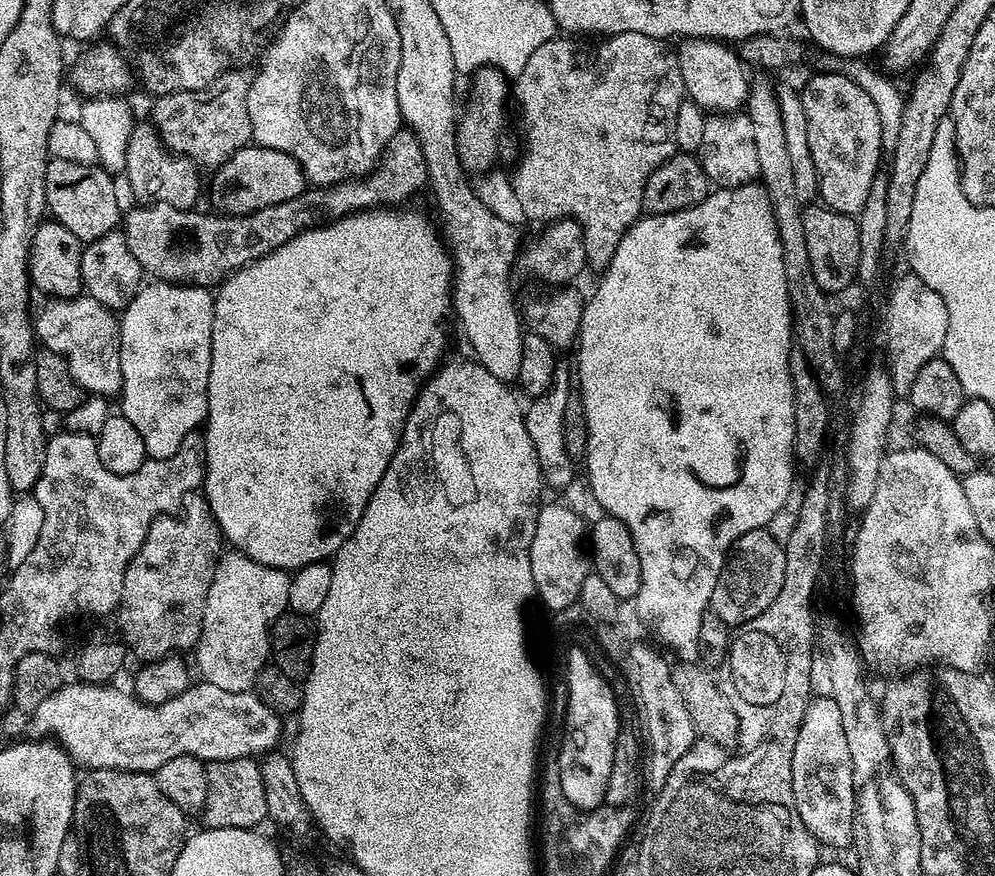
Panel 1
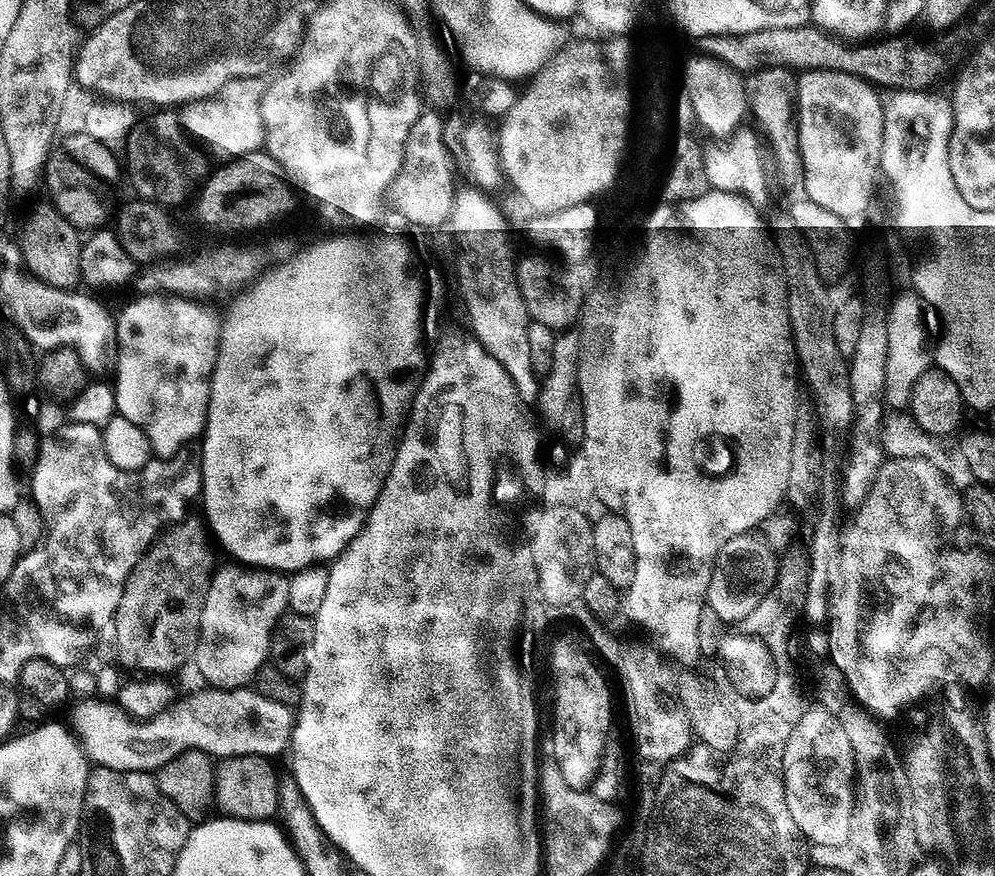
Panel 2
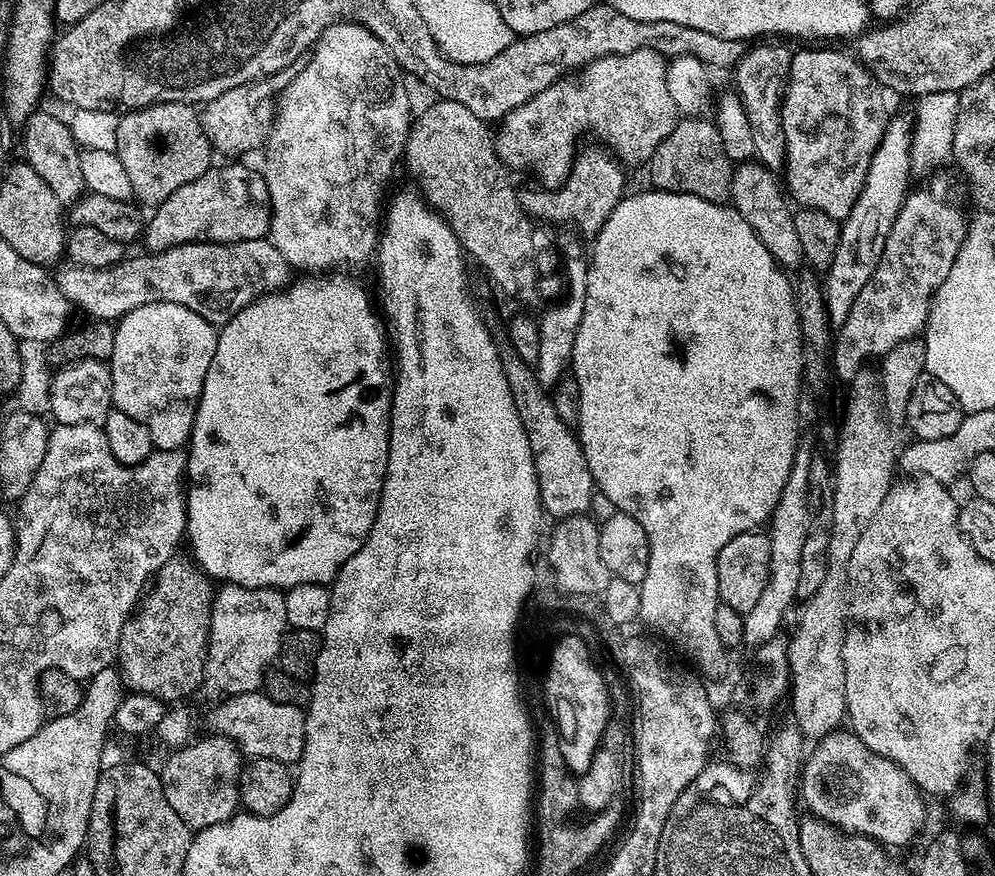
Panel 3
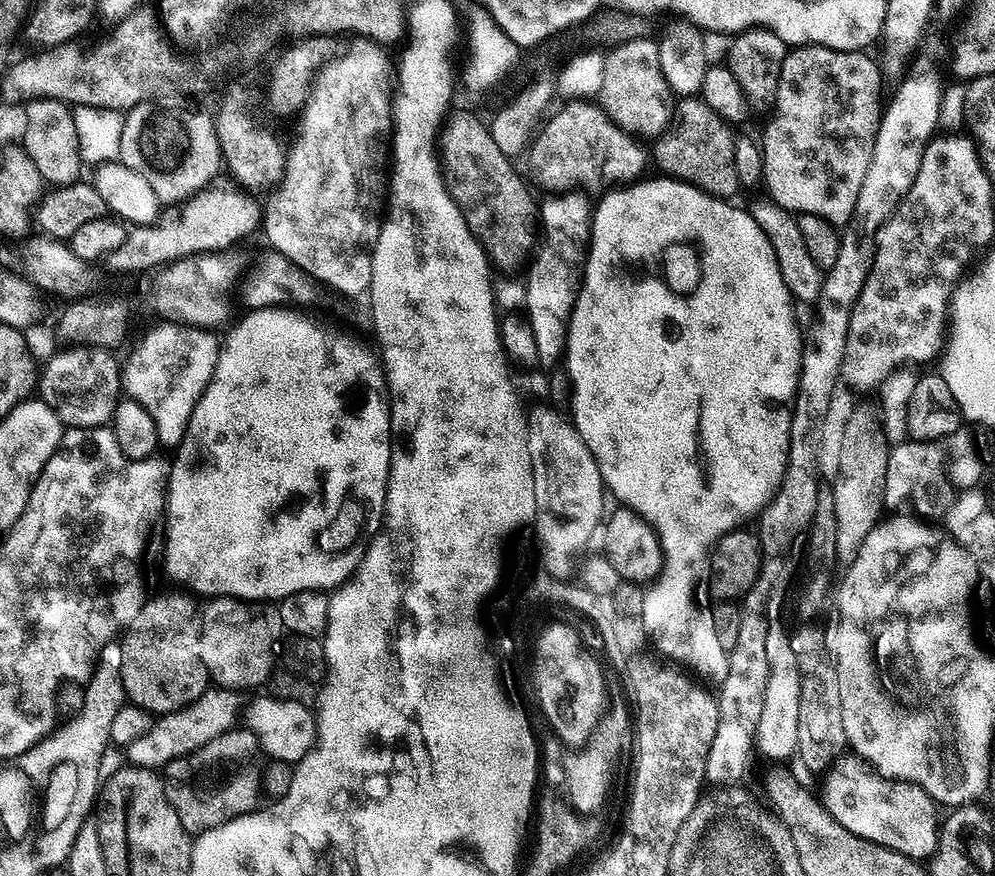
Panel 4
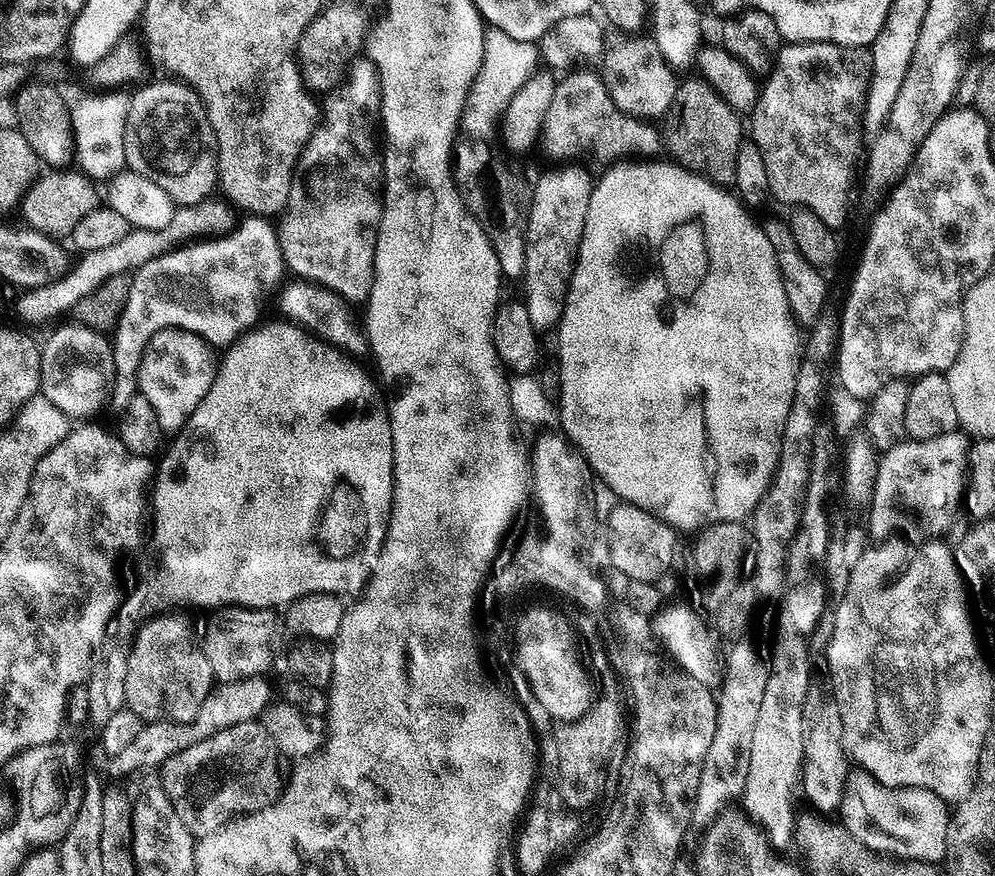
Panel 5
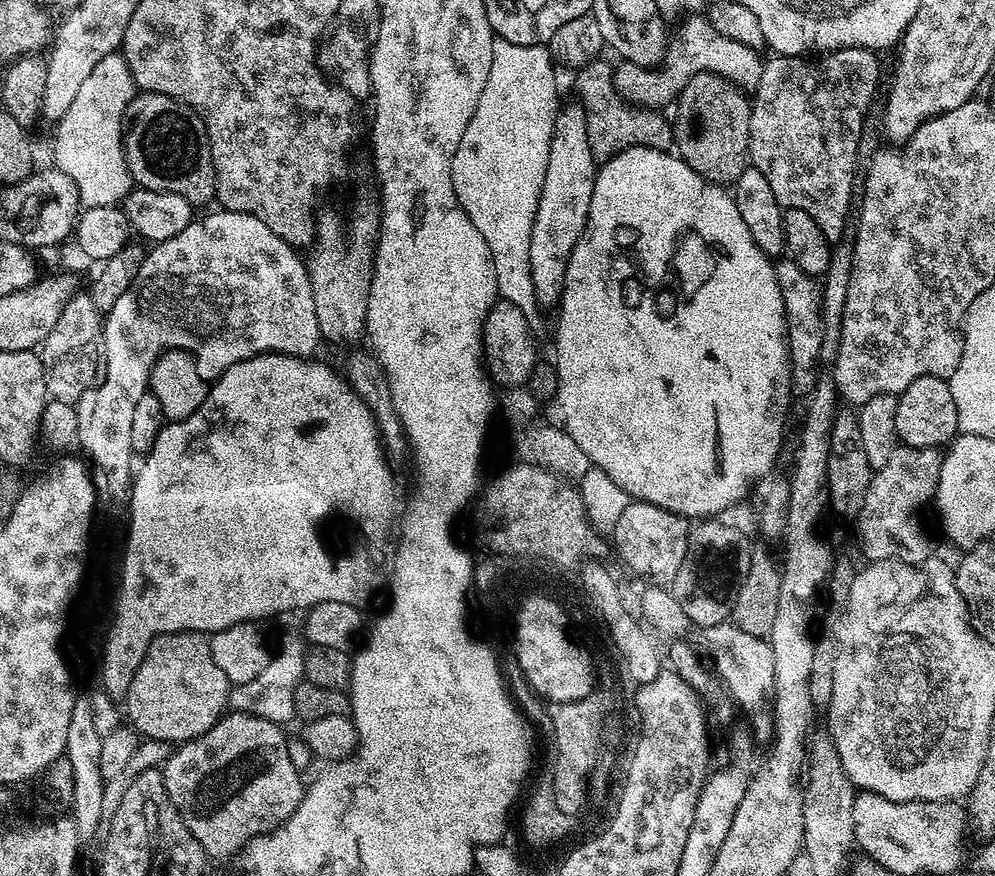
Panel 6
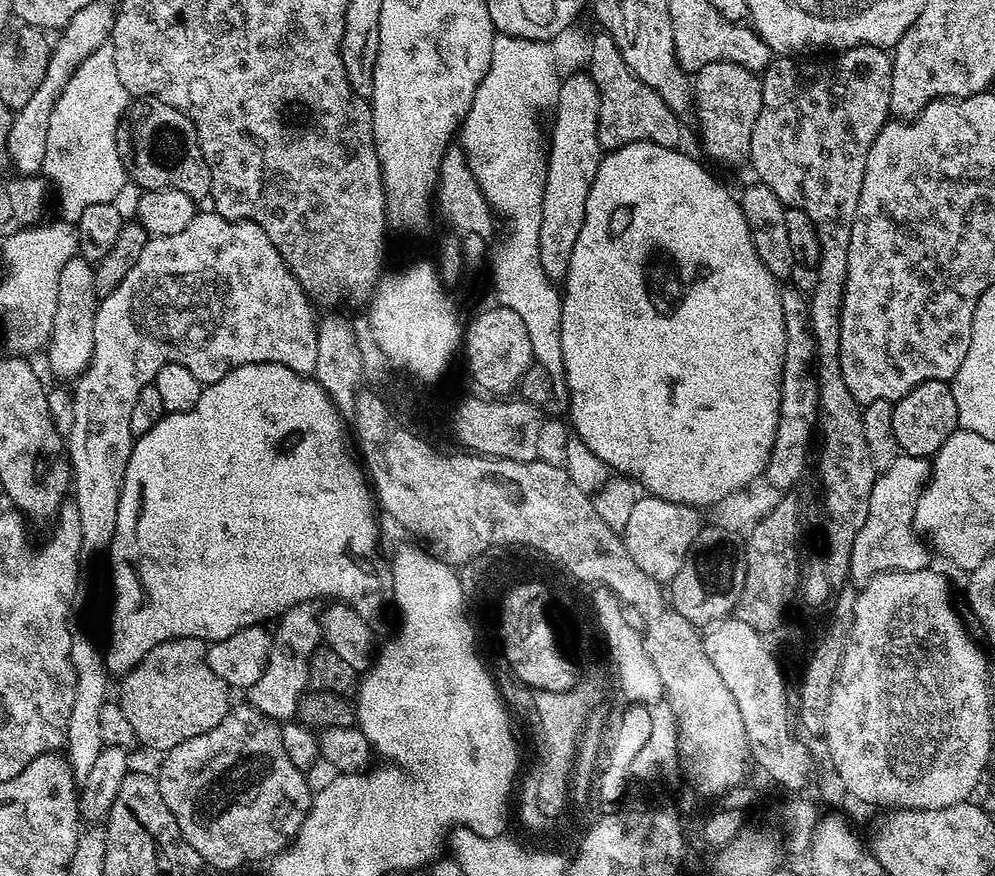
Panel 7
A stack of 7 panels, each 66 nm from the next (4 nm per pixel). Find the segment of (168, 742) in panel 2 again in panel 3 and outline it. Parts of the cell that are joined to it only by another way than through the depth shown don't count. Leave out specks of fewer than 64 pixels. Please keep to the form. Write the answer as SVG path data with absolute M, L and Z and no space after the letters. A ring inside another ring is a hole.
M263 691L238 692L224 698L224 701L213 710L212 724L219 735L229 736L240 747L241 753L252 758L274 758L278 762L292 766L304 753L305 715L305 709L299 703L274 702L265 696Z

